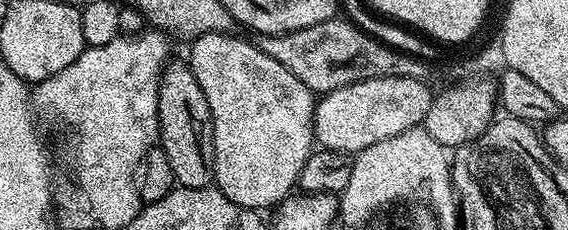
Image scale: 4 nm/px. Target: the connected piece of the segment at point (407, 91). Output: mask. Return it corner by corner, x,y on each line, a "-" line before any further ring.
388,76
324,93
313,109
314,141
332,152
356,154
367,150
367,146
375,146
375,142
383,142
383,138
395,138
395,134
403,134
403,130
424,125
435,95
434,89
427,85
425,80

